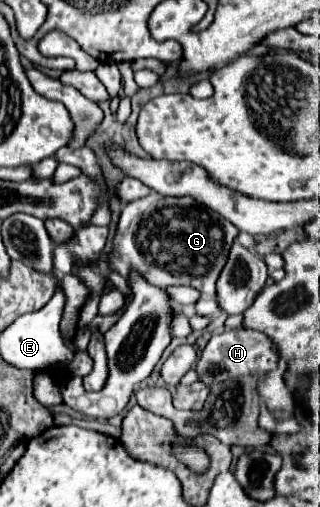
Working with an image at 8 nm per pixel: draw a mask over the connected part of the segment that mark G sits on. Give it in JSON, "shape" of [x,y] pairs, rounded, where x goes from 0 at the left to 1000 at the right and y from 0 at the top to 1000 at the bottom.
{"shape":[[[475,377],[469,385],[388,404],[356,467],[344,531],[394,546],[413,527],[488,566],[588,562],[619,570],[631,586],[669,590],[675,550],[738,467],[744,452],[706,436],[706,428],[606,396],[606,389],[506,389]]]}

